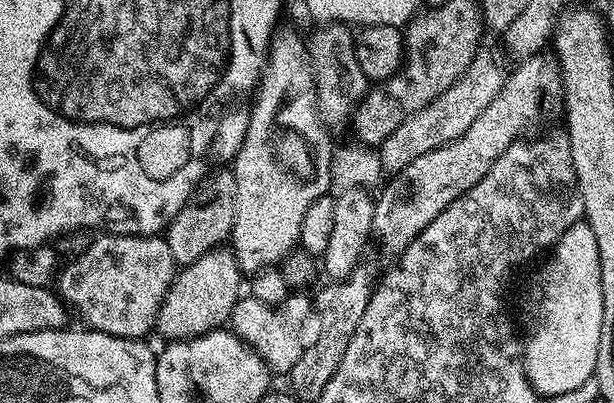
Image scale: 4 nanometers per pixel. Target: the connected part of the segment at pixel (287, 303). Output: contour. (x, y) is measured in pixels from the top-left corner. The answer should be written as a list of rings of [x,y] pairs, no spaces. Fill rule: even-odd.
[[[294,291],[283,299],[279,305],[262,303],[251,295],[239,296],[234,304],[234,310],[230,316],[228,325],[233,332],[237,333],[250,348],[257,351],[267,367],[275,374],[289,374],[292,367],[300,359],[304,348],[302,332],[306,329],[306,320],[312,317],[312,301],[302,291]]]

